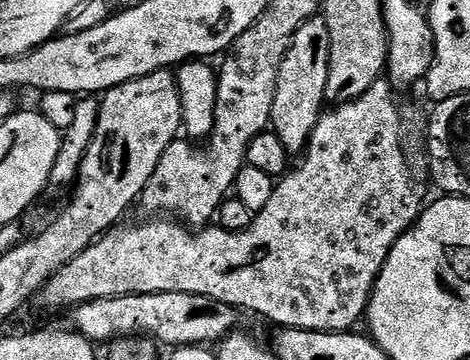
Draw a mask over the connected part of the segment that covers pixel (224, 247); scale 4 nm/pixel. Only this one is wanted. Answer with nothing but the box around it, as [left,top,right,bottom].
[39,79,425,333]

